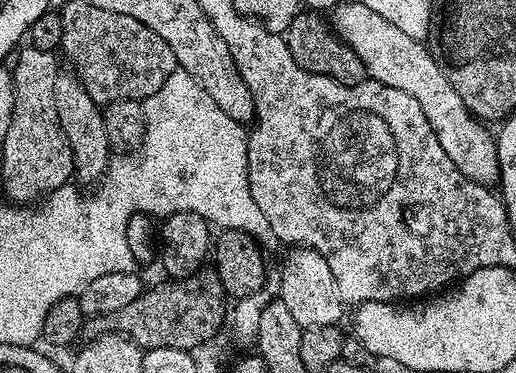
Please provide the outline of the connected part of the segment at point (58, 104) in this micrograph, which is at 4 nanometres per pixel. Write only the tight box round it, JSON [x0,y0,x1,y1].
[53,71,113,182]

